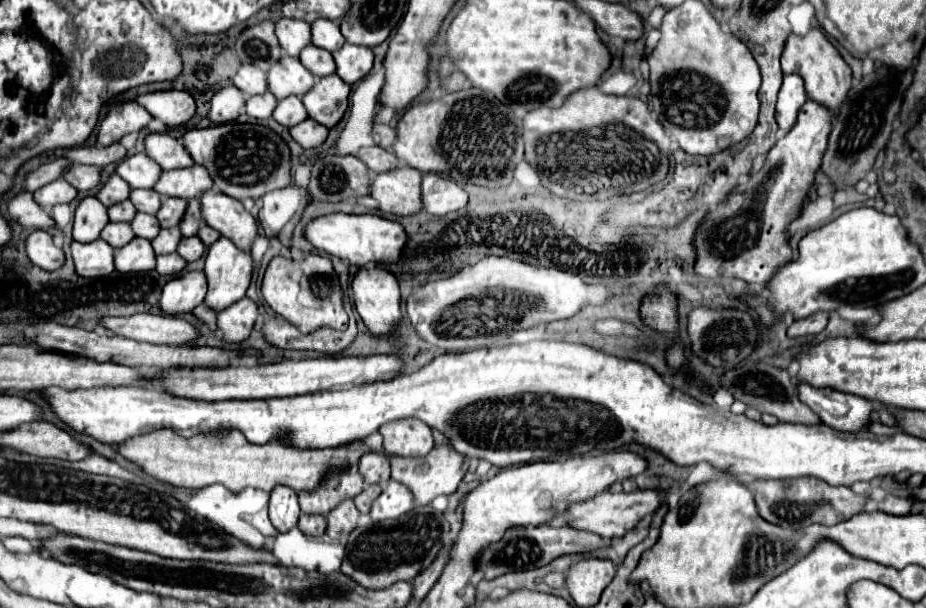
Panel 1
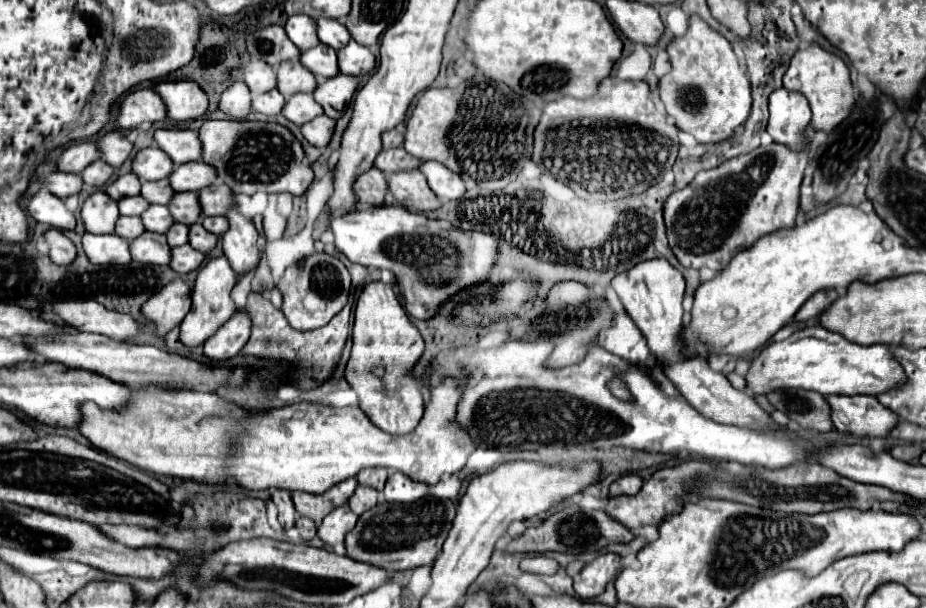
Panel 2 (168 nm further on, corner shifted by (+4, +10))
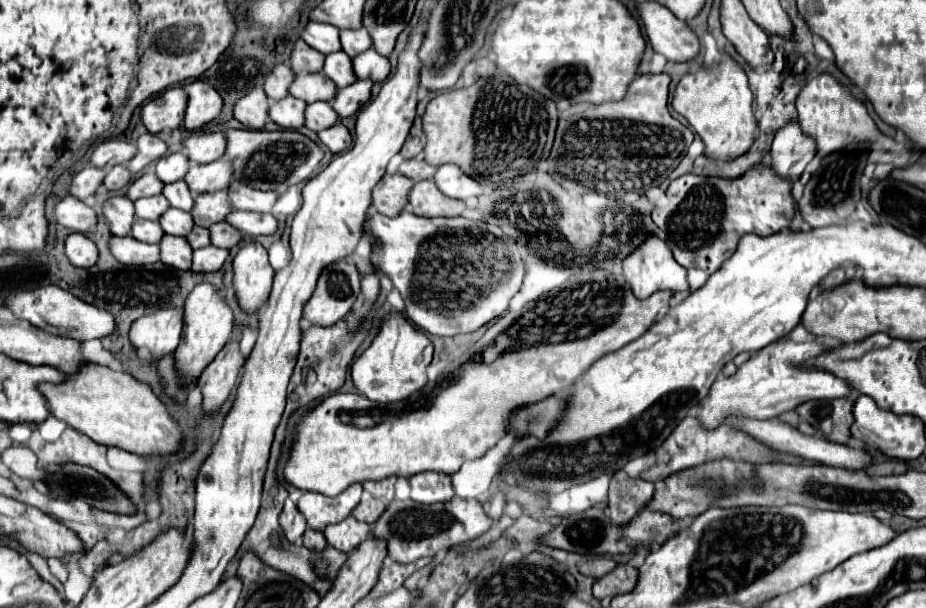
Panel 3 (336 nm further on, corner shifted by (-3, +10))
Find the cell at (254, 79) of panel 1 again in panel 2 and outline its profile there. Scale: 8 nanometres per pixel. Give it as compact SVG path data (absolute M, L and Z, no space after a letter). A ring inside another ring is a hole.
M252 60L242 72L242 80L248 84L252 94L264 94L266 90L276 88L276 72L270 64L262 60Z

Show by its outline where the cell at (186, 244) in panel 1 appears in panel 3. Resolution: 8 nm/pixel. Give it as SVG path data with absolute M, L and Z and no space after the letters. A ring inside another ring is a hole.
M227 222L213 224L209 232L211 232L211 244L217 248L227 248L227 250L233 248L243 238L243 234L237 234L237 230L233 230Z

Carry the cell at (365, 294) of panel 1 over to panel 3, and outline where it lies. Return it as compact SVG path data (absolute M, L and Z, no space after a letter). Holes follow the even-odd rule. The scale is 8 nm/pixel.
M393 312L383 320L371 346L363 350L361 356L353 362L351 378L355 388L363 396L371 398L373 402L393 404L409 398L427 384L427 366L431 364L431 360L433 360L431 340L423 332L419 332L403 314Z

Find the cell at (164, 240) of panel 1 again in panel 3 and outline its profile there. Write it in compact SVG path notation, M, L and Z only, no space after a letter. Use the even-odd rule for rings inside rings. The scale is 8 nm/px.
M195 226L195 228L189 232L187 242L189 242L191 248L203 248L203 246L207 246L207 244L209 244L209 230Z

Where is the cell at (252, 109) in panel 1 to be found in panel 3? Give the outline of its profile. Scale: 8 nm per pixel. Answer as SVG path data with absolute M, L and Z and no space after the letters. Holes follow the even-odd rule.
M285 96L283 100L271 102L269 118L277 122L281 128L299 128L303 126L303 110L305 102L293 96Z

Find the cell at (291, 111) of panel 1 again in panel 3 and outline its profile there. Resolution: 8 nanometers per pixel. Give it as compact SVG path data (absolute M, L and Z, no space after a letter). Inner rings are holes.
M313 102L313 104L307 104L305 108L305 126L313 132L323 130L325 126L333 126L333 122L337 120L339 116L329 102Z

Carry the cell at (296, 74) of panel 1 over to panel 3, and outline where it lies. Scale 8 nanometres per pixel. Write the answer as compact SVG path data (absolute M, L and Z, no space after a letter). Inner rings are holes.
M315 72L315 74L297 74L289 86L289 94L295 98L309 102L315 100L333 100L337 86L323 74L323 72Z

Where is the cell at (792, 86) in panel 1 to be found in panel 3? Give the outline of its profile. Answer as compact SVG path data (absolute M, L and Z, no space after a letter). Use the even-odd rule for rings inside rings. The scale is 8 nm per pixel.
M797 120L787 122L777 130L771 146L771 164L781 176L797 180L815 156L817 142L813 136L801 130L801 124Z

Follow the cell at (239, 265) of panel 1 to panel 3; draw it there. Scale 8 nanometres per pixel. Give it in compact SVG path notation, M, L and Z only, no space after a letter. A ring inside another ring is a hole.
M209 282L197 284L185 302L185 330L175 350L175 362L177 362L175 366L185 382L199 378L201 370L225 346L225 342L231 336L231 330L233 330L233 310L221 296L221 290Z

